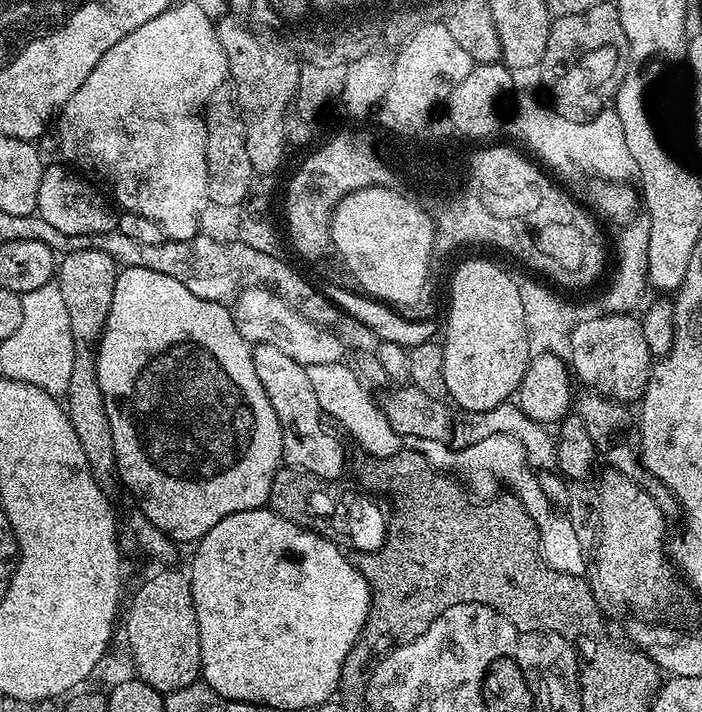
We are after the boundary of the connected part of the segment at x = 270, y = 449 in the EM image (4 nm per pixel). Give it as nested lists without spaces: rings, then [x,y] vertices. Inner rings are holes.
[[[130,268],[121,271],[116,277],[108,323],[96,349],[98,386],[106,402],[106,418],[110,418],[110,434],[114,434],[116,470],[121,485],[127,491],[129,488],[133,498],[140,503],[139,515],[154,522],[158,530],[162,530],[174,541],[198,542],[211,528],[218,526],[222,518],[242,510],[262,508],[268,504],[270,486],[284,464],[282,430],[278,422],[278,414],[274,414],[274,406],[270,406],[270,398],[266,398],[266,390],[262,390],[262,382],[258,382],[258,374],[254,374],[252,349],[253,345],[239,332],[233,313],[221,301],[198,298],[190,294],[190,290],[182,286],[182,282],[174,282],[174,278],[166,274],[158,274],[154,270]]]

